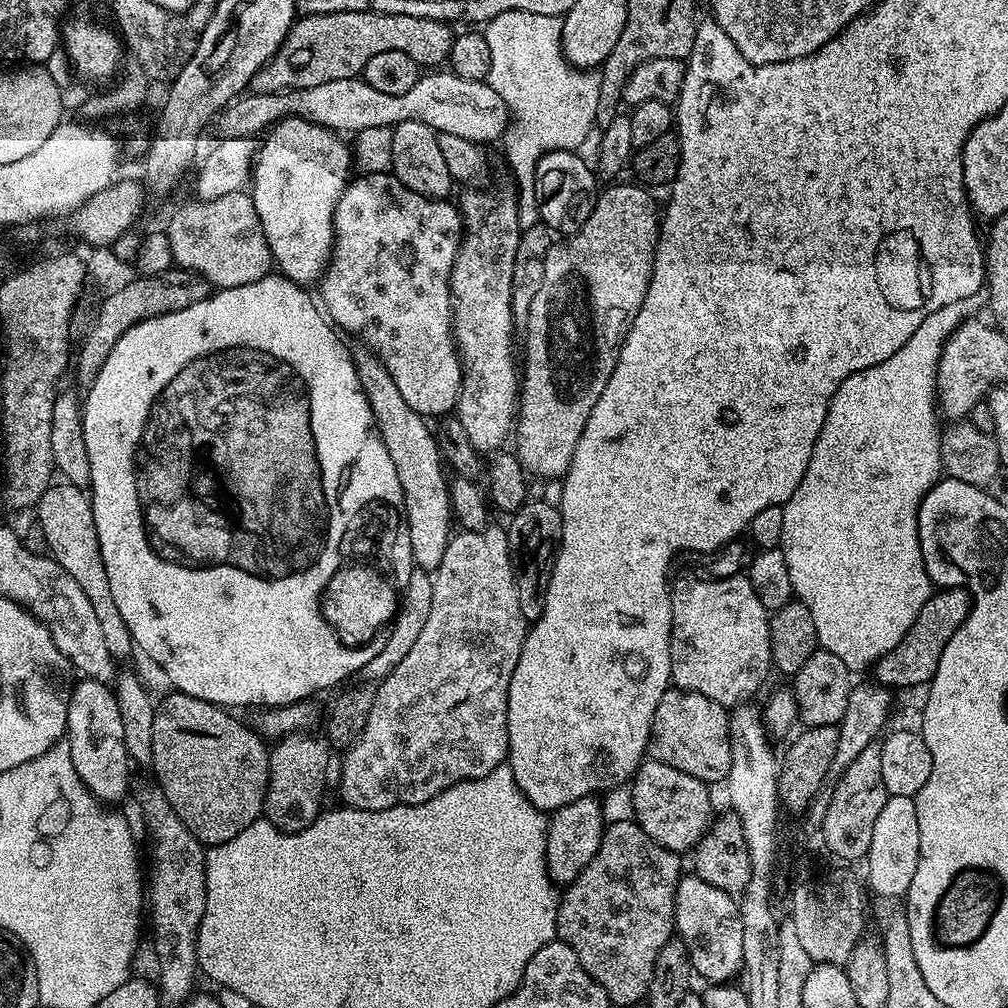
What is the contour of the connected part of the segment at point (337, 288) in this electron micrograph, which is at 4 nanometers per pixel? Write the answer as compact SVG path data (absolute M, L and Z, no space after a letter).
M370 173L358 176L344 189L332 215L332 255L329 256L328 267L324 269L324 274L318 281L321 296L319 299L322 301L323 311L337 329L345 328L350 335L360 336L359 343L367 346L380 357L380 361L390 372L390 378L394 378L398 391L402 393L402 399L410 405L410 410L414 410L419 416L425 418L447 417L455 409L456 396L460 393L460 379L464 373L460 368L460 357L456 354L456 342L452 338L452 295L448 285L454 258L464 238L464 223L460 217L459 207L447 199L429 200L427 196L402 186L398 177L389 173Z

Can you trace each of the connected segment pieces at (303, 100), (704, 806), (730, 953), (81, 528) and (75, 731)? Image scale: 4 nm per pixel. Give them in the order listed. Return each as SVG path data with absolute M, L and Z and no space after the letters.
M434 70L421 75L403 95L380 93L361 77L270 94L248 92L229 103L217 115L214 126L221 139L250 138L288 116L300 116L342 134L357 134L374 127L393 128L406 121L425 122L437 133L454 134L477 144L499 141L510 123L508 107L487 81L460 78L450 70Z
M648 758L632 777L630 787L636 823L643 832L650 834L650 838L654 838L654 842L666 846L666 850L677 854L691 853L708 832L714 819L712 796L708 793L711 792L709 785L698 778L682 774L682 770L666 766L666 762Z
M684 874L680 877L680 885L676 888L676 926L675 931L678 933L679 939L684 941L688 947L688 956L692 959L692 971L697 977L705 976L708 982L712 984L727 984L735 981L741 975L744 963L742 962L742 918L740 917L740 906L737 897L733 893L726 890L718 890L718 886L710 886L710 882L706 882L702 878L698 878L695 874Z
M56 482L43 492L42 498L34 510L36 524L44 531L49 555L74 578L90 601L103 631L105 645L112 659L121 662L134 653L132 635L126 629L122 614L110 594L110 580L107 577L105 563L102 560L101 546L98 545L97 526L91 497L85 489L67 482Z
M87 678L75 681L68 693L68 730L66 743L78 778L105 806L116 806L128 792L128 764L126 738L122 736L122 713L118 711L116 693L102 682Z

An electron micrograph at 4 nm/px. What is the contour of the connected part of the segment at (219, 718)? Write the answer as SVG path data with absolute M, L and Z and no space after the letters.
M172 690L169 693L164 701L159 701L154 714L151 775L156 775L155 783L162 794L166 794L166 802L170 802L174 814L182 818L184 825L197 836L201 844L225 844L230 842L230 838L242 834L250 822L261 819L268 793L269 745L255 727L247 728L221 705L199 700L185 692Z

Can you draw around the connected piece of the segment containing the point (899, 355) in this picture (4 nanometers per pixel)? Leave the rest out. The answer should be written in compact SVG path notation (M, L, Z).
M983 291L970 294L968 298L962 298L958 302L950 302L946 306L939 308L934 314L930 314L910 334L906 346L901 346L899 350L894 350L886 362L878 362L878 366L870 366L866 370L858 370L850 374L838 386L838 390L832 395L832 401L828 403L828 413L826 422L822 422L822 430L816 439L814 450L810 454L810 462L806 466L806 474L802 474L802 482L798 482L798 490L790 494L790 498L782 506L782 538L780 539L780 551L786 558L786 570L790 570L790 582L797 601L805 604L810 610L810 617L814 620L814 627L817 631L817 642L819 647L825 652L835 654L846 662L848 671L859 674L863 668L871 669L877 660L894 650L902 638L906 638L906 630L914 626L914 618L918 618L918 610L926 606L926 602L932 597L934 585L926 574L926 566L922 558L920 549L920 539L918 538L918 510L922 498L941 479L942 469L940 466L940 438L941 433L936 432L936 420L938 421L938 408L936 405L936 370L940 361L942 346L948 340L948 336L959 324L965 320L975 317L976 312L986 304L986 296Z

